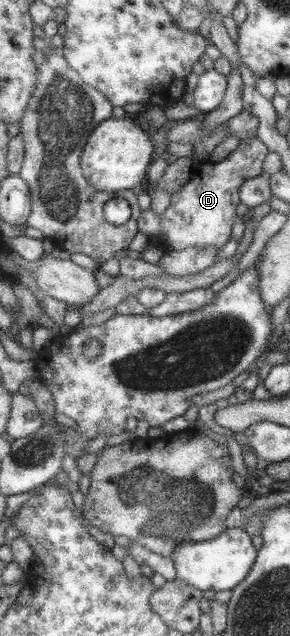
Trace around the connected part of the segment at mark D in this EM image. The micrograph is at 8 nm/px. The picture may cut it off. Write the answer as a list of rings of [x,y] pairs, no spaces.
[[[258,137],[240,139],[237,148],[221,162],[216,164],[195,164],[196,174],[190,176],[190,180],[176,192],[169,196],[169,204],[166,210],[156,216],[152,210],[146,209],[137,217],[137,231],[156,240],[156,237],[164,237],[164,244],[168,250],[179,251],[188,246],[212,246],[221,247],[230,238],[230,228],[235,220],[236,205],[240,185],[247,179],[262,174],[262,164],[267,156],[267,147]]]

